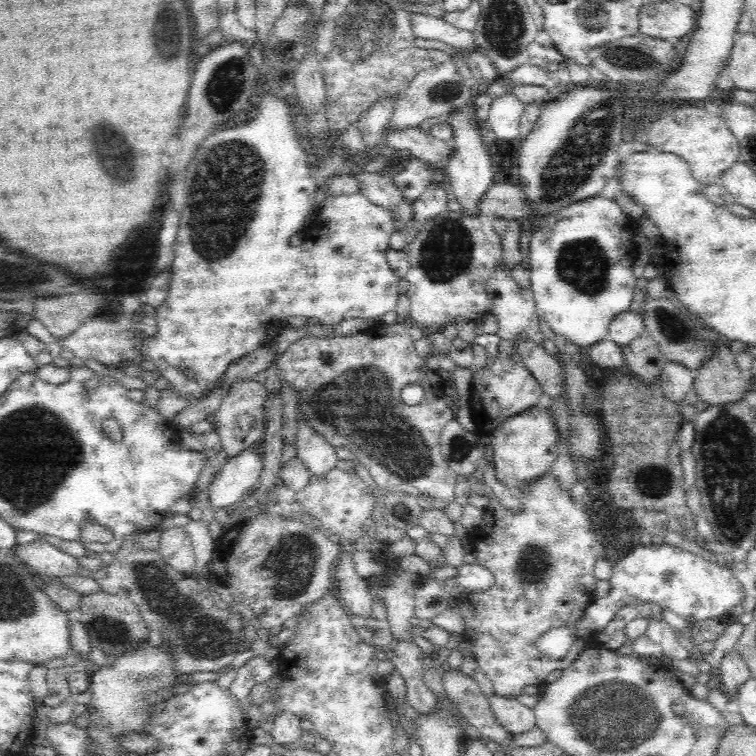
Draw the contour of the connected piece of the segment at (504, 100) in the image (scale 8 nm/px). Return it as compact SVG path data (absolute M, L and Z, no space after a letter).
M512 93L493 99L487 117L487 127L498 140L512 140L518 136L518 128L525 105Z

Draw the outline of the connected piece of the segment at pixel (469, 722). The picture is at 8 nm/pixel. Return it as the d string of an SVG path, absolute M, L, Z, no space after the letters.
M444 668L442 680L447 698L455 703L466 729L484 742L491 740L501 745L511 745L512 734L495 719L489 699L473 677L464 675L460 669Z

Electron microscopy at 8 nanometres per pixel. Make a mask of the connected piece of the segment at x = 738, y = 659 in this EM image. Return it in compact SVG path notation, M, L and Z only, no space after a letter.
M735 646L726 652L717 671L721 676L721 688L730 699L736 696L738 688L750 678L748 665Z

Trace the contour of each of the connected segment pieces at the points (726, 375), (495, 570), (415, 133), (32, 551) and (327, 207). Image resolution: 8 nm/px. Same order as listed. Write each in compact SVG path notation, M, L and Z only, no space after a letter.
M725 342L716 346L716 352L696 369L693 388L698 400L708 405L722 406L734 400L742 400L746 392L753 390L748 375L736 365L735 354Z
M552 472L542 475L530 487L521 489L521 500L518 513L510 513L500 505L496 495L484 485L481 478L478 484L464 483L470 490L469 495L480 495L488 499L488 506L483 508L483 524L472 532L468 539L468 547L476 555L475 562L487 568L494 575L494 584L484 593L460 593L458 606L460 615L464 619L464 640L473 646L473 653L478 669L486 673L492 681L493 690L498 696L514 697L522 693L525 686L545 684L546 677L554 670L568 668L574 659L586 650L600 650L594 638L578 638L570 652L562 660L554 660L542 655L536 647L538 636L550 628L577 623L584 616L586 608L595 601L594 587L595 564L598 559L606 558L603 545L595 536L592 527L590 511L582 503L572 501L571 491L560 488L555 482Z
M408 127L392 131L385 136L387 146L393 150L409 150L410 157L422 159L428 164L446 165L453 153L450 142L436 138L431 132L426 133L420 127Z
M40 539L17 545L12 552L18 561L22 561L32 571L32 574L62 578L78 575L80 570L77 558Z
M261 90L262 93L256 99L256 114L248 118L239 118L229 126L217 129L214 134L202 140L198 146L192 162L186 166L185 180L185 204L181 212L180 230L177 232L174 248L174 262L171 264L173 272L171 274L170 286L166 300L155 307L155 319L157 332L149 337L148 359L157 368L157 372L164 376L170 388L178 391L182 396L188 397L191 403L202 400L206 395L216 390L219 386L221 376L235 360L250 354L260 347L272 344L272 340L280 332L280 322L290 316L306 316L306 318L317 318L318 324L322 325L325 332L333 333L334 324L348 320L348 318L373 318L379 321L390 310L395 310L399 297L398 277L392 274L392 269L388 266L387 252L390 244L390 235L394 232L394 217L390 211L376 206L370 202L362 193L354 194L334 194L325 200L324 206L319 213L313 217L304 233L302 233L303 244L301 247L290 246L289 240L292 234L298 233L300 225L309 215L312 214L312 198L314 197L316 186L314 174L311 167L310 151L300 144L304 138L298 133L303 126L302 117L290 113L290 99L287 99L282 92L270 94Z

